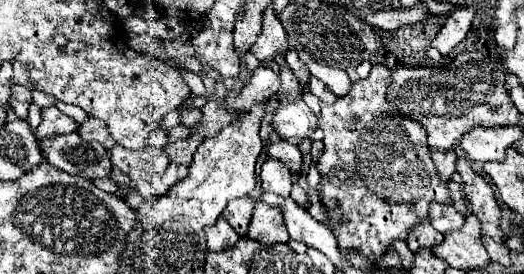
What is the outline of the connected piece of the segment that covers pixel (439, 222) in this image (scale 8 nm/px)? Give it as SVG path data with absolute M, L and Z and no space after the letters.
M432 203L430 205L430 223L436 231L446 233L448 229L458 229L464 223L464 215L458 213L454 207L444 205L442 203Z

